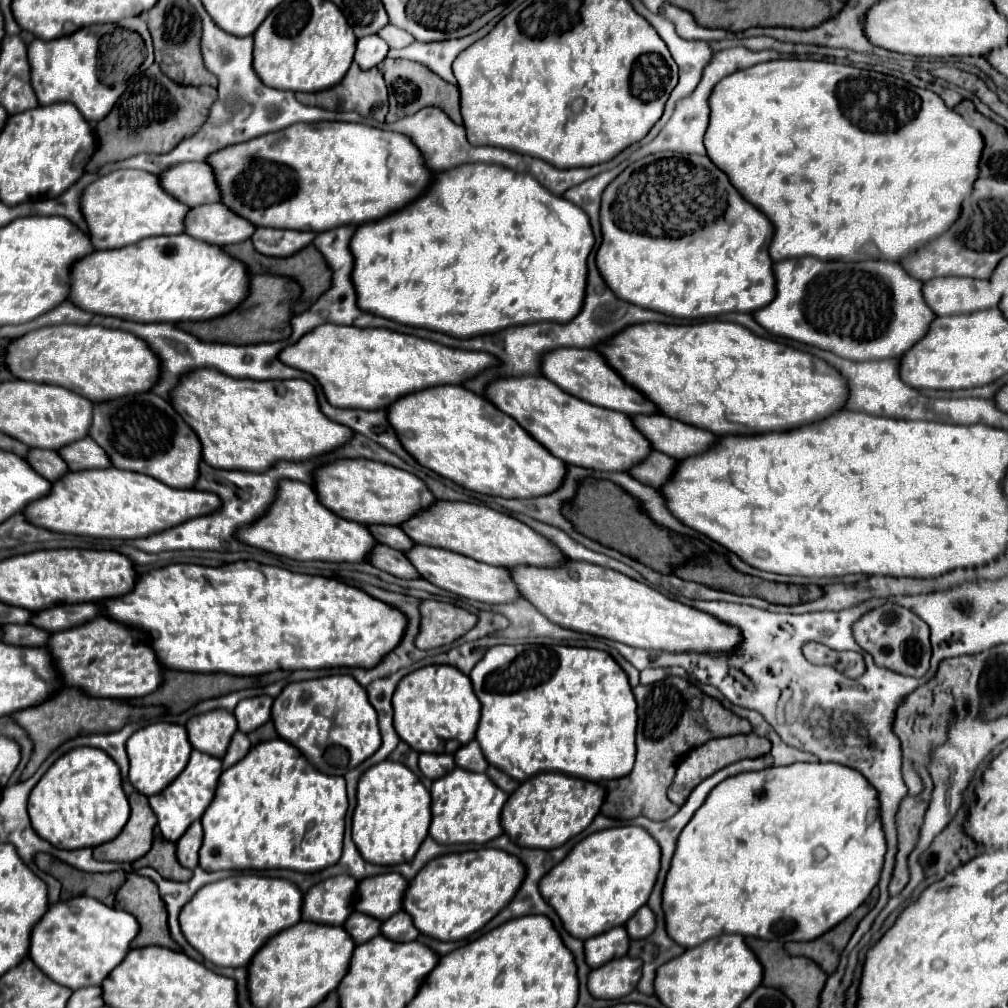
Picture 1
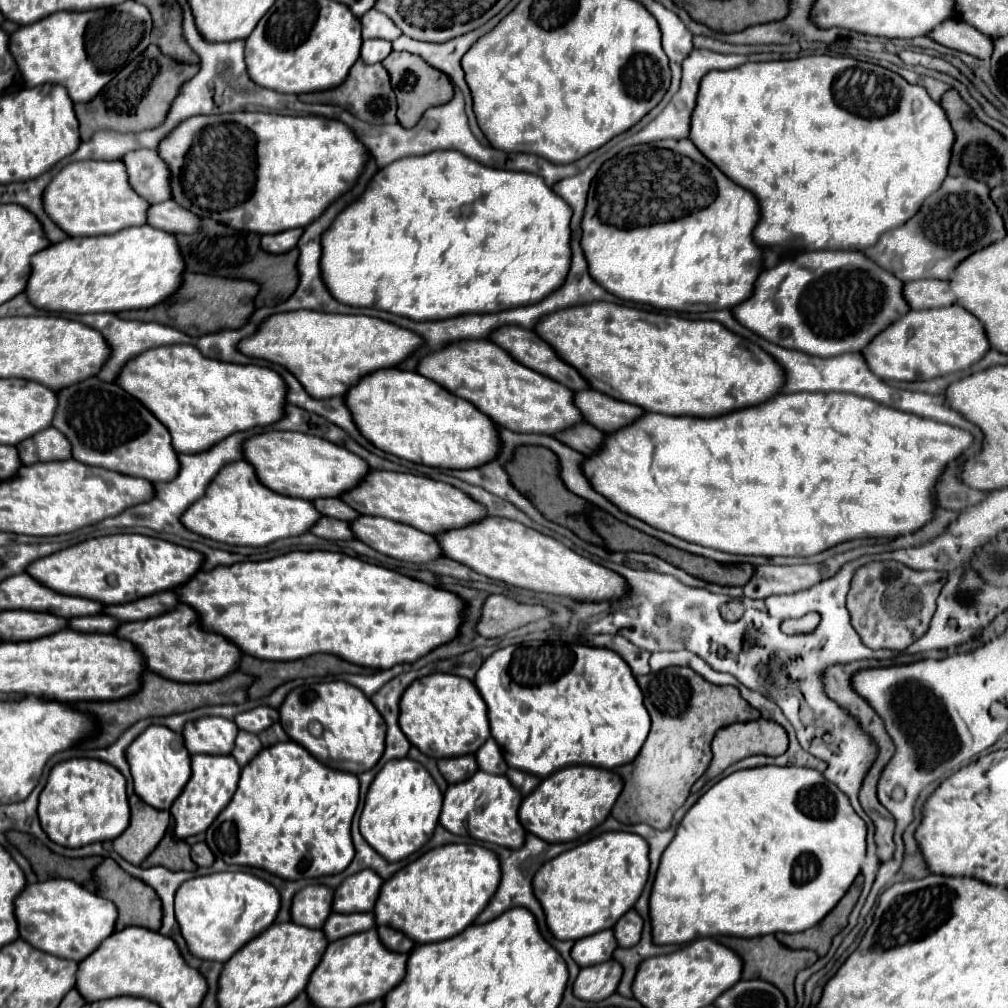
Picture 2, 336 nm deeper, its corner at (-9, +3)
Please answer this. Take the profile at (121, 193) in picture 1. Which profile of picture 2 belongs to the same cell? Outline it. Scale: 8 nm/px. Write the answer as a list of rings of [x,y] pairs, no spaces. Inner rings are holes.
[[[87,161],[65,165],[45,189],[43,205],[49,217],[71,237],[113,235],[127,227],[147,225],[149,211],[149,203],[141,195],[135,195],[135,189],[129,185],[123,161]]]

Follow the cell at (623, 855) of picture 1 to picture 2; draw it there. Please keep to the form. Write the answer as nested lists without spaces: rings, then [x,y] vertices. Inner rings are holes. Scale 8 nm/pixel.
[[[609,831],[609,833],[593,837],[587,843],[583,843],[575,849],[569,849],[569,851],[557,855],[555,859],[547,861],[535,873],[533,887],[535,887],[535,897],[543,905],[551,933],[557,939],[577,941],[587,935],[593,935],[595,931],[613,927],[619,921],[619,917],[623,917],[629,909],[633,909],[647,879],[649,879],[649,845],[647,845],[647,841],[635,833]]]

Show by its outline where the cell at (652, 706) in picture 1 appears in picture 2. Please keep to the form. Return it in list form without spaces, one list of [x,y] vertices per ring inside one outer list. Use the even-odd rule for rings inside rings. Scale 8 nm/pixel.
[[[667,667],[659,673],[647,673],[637,677],[637,683],[645,695],[645,707],[651,715],[651,731],[635,761],[615,769],[619,775],[623,775],[623,791],[615,801],[611,815],[621,823],[647,823],[653,829],[667,829],[673,819],[673,813],[687,801],[691,785],[703,775],[711,761],[709,745],[715,731],[731,723],[755,721],[761,715],[739,695],[735,687],[711,685],[689,667]]]

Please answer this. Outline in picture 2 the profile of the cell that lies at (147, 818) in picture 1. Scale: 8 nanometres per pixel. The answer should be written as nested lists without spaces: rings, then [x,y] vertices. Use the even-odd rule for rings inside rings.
[[[137,795],[129,797],[131,823],[129,827],[113,839],[113,851],[125,861],[139,865],[163,839],[169,825],[169,811],[159,811],[141,801]]]

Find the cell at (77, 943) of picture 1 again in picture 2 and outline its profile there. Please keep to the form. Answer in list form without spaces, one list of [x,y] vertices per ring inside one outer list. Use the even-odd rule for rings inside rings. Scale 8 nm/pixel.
[[[49,879],[25,887],[15,899],[15,915],[21,939],[45,953],[81,963],[115,931],[117,907],[109,899],[89,893],[75,881]]]

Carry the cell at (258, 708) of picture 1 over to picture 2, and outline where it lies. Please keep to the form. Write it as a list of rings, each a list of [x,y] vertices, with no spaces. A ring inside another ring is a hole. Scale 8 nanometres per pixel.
[[[267,705],[255,707],[255,709],[245,711],[245,713],[239,713],[235,717],[237,727],[243,729],[243,731],[251,731],[251,733],[261,733],[267,727],[271,727],[275,721],[279,721],[279,713],[277,713],[277,709],[267,707]]]

